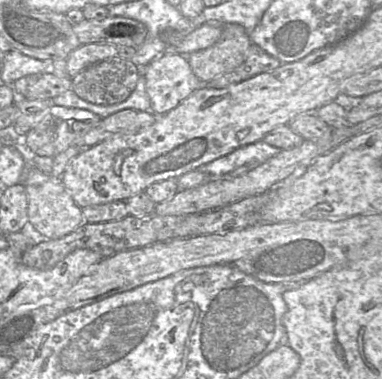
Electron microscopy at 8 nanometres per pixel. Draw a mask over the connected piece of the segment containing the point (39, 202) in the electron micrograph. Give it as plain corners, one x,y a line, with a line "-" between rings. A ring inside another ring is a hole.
24,161
24,181
21,183
25,185
27,193
29,225
42,238
64,237
85,222
82,209
75,203
61,178
45,174
37,168
29,168
26,171

